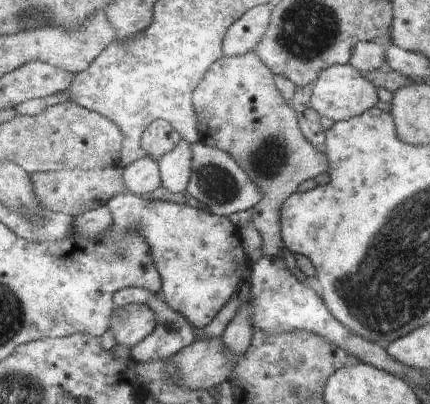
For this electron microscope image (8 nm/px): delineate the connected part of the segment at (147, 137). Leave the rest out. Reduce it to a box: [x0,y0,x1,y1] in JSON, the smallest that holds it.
[141,119,181,161]

